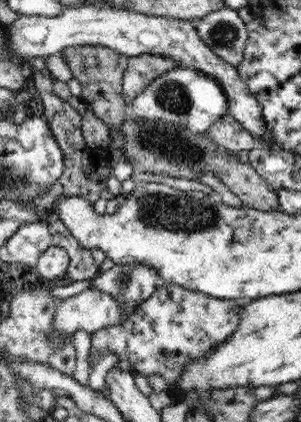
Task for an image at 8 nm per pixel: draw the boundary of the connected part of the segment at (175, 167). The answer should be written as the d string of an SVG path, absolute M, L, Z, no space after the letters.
M129 112L120 123L119 133L123 139L122 155L142 173L165 174L176 178L200 181L205 173L211 173L224 186L243 201L245 207L259 211L280 210L276 189L268 183L250 162L242 162L238 154L222 148L209 132L196 133L185 125L168 123L161 119L145 119Z

